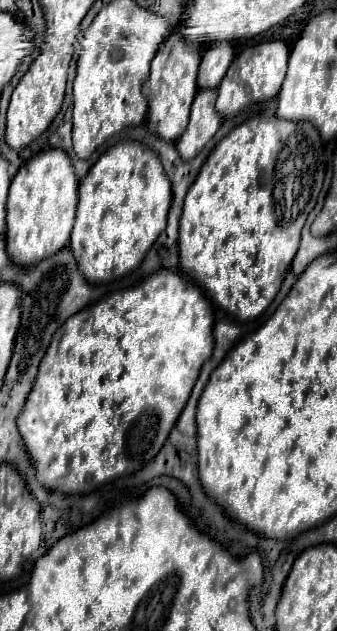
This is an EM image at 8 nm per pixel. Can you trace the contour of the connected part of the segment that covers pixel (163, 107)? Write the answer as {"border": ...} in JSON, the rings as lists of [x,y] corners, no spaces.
{"border":[[[174,31],[158,49],[150,65],[150,77],[144,85],[148,95],[148,127],[164,141],[176,141],[184,133],[190,117],[190,105],[198,91],[198,67],[200,67],[200,45],[188,45],[180,31]]]}

